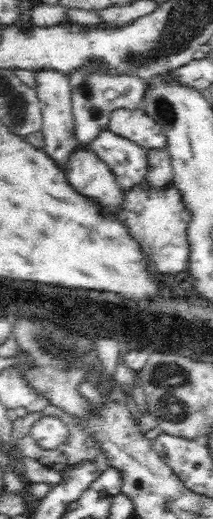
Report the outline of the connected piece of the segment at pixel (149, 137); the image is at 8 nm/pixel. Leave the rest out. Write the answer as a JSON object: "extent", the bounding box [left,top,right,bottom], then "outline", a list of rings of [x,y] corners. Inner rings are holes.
{"extent":[106,109,166,149],"outline":[[[118,109],[110,115],[106,128],[115,135],[148,149],[166,148],[166,135],[156,121],[138,109]]]}

